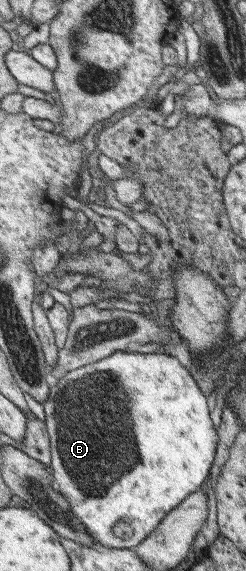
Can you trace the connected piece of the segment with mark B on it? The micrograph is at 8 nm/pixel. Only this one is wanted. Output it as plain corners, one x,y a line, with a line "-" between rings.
117,351
106,359
67,372
61,380
57,381
57,384
52,386
49,398
46,399
43,407
46,416
45,422
51,437
51,453
53,453
51,467
57,489
61,493
67,493
67,497
71,501
71,507
73,507
71,512
81,519
85,529
89,531
89,535
93,535
93,539
105,549
131,549
139,542
144,541
145,537
148,537
153,528
159,524
161,518
169,513
169,510
187,499
201,485
203,477
209,471
213,456
215,456
217,437
215,437
215,429
213,429
213,425
207,417
205,397
199,391
199,387
195,387
193,377
189,371
185,370
176,359
169,355
161,353
147,353
145,355
137,352

